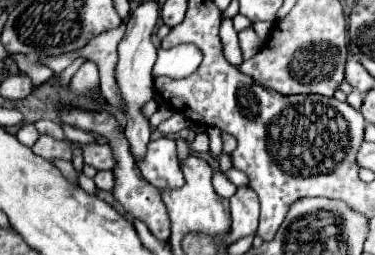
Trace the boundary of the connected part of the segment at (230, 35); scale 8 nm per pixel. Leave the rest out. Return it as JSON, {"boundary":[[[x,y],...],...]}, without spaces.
{"boundary":[[[224,19],[224,21],[222,21],[220,39],[222,39],[222,53],[224,53],[224,57],[226,57],[232,65],[238,67],[238,65],[242,63],[242,53],[240,53],[240,47],[238,47],[238,33],[234,31],[230,19]]]}

